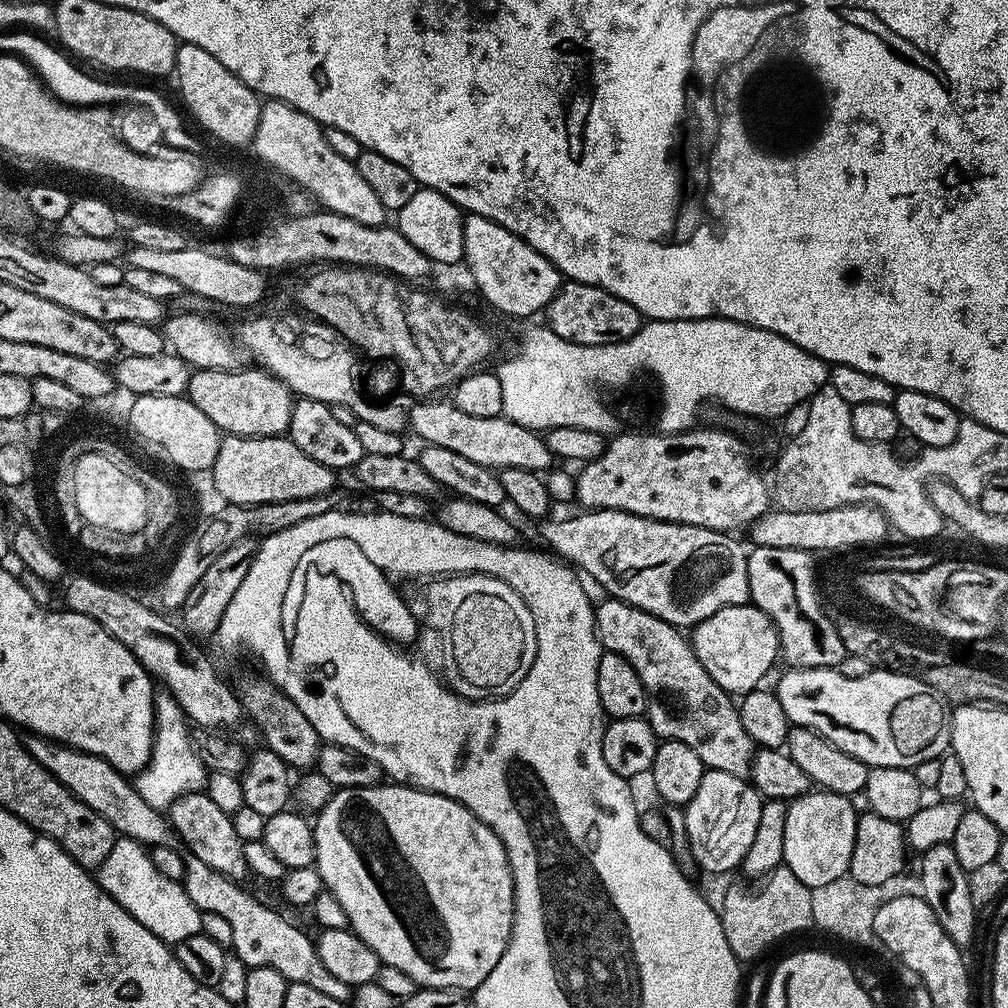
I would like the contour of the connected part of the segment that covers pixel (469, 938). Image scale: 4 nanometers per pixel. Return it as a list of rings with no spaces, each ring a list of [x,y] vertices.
[[[381,782],[365,788],[338,788],[333,791],[324,808],[315,813],[312,833],[316,843],[314,867],[318,870],[326,891],[338,898],[338,906],[346,910],[348,928],[358,938],[362,938],[362,942],[366,942],[366,946],[370,946],[374,954],[378,954],[381,964],[389,964],[402,970],[402,974],[406,974],[421,988],[460,988],[466,993],[476,989],[486,978],[486,974],[490,974],[490,970],[498,966],[498,958],[502,958],[510,942],[516,913],[514,878],[508,855],[498,834],[494,834],[494,830],[490,830],[486,822],[482,822],[474,813],[466,810],[466,806],[437,792],[423,792],[421,788],[410,788],[407,784],[397,782]]]

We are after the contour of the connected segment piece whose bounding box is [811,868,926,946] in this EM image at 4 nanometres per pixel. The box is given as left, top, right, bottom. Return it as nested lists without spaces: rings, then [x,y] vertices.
[[[911,868],[893,877],[886,878],[877,886],[866,886],[849,875],[812,889],[811,914],[813,925],[822,931],[836,936],[846,942],[864,946],[875,941],[873,930],[874,915],[885,902],[891,898],[922,897],[926,890],[919,869]]]

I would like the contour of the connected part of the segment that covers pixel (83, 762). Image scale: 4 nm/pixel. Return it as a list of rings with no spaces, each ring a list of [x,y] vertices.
[[[29,735],[26,740],[28,753],[39,762],[66,790],[70,790],[90,810],[102,814],[106,822],[121,837],[129,840],[139,840],[145,846],[165,844],[171,848],[177,847],[178,837],[168,823],[167,815],[161,809],[150,806],[142,794],[138,794],[135,783],[125,773],[118,771],[110,762],[98,758],[89,752],[80,752],[77,748],[66,748],[55,740],[46,740],[42,736]]]

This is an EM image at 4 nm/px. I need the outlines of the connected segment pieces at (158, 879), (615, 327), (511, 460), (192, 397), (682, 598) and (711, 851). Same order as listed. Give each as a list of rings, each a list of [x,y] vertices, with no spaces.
[[[98,872],[98,883],[106,886],[106,894],[118,902],[130,915],[150,934],[154,934],[163,944],[175,946],[186,938],[201,932],[200,909],[190,902],[190,894],[186,894],[183,883],[166,878],[166,874],[153,872]]]
[[[565,279],[560,289],[550,298],[548,307],[542,313],[546,318],[546,327],[558,334],[566,342],[598,346],[622,342],[626,338],[634,338],[638,334],[642,317],[638,309],[630,306],[618,294],[610,294],[610,290],[602,290],[593,284],[583,284],[577,280]]]
[[[424,398],[407,409],[408,428],[414,435],[421,436],[424,444],[446,446],[446,450],[455,450],[470,458],[470,462],[493,470],[521,468],[544,474],[553,467],[552,451],[544,445],[544,436],[537,429],[522,426],[503,414],[494,418],[474,418],[474,414],[465,414],[455,404],[443,404],[438,399]]]
[[[259,366],[251,367],[239,370],[195,369],[188,383],[188,400],[194,402],[194,406],[198,406],[198,410],[202,410],[221,433],[230,436],[285,435],[290,426],[294,394],[277,376]]]
[[[609,508],[580,510],[577,516],[568,516],[565,520],[552,519],[545,519],[541,523],[545,524],[540,528],[540,536],[557,557],[575,566],[589,581],[597,580],[608,591],[605,593],[609,597],[646,610],[667,624],[673,624],[675,628],[691,630],[710,618],[710,614],[718,614],[718,610],[726,606],[749,603],[748,552],[738,541],[732,540],[736,538],[729,533],[651,520]]]
[[[722,770],[705,771],[702,782],[698,782],[698,790],[694,790],[694,798],[684,808],[684,821],[688,835],[687,851],[708,872],[728,872],[731,868],[739,869],[746,858],[746,850],[750,850],[750,842],[754,842],[754,833],[758,830],[758,818],[762,814],[762,797],[751,783],[743,776],[726,774]]]

